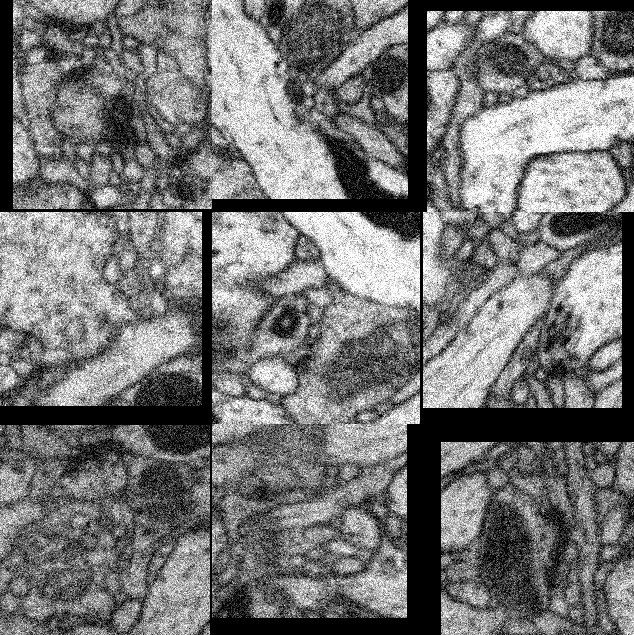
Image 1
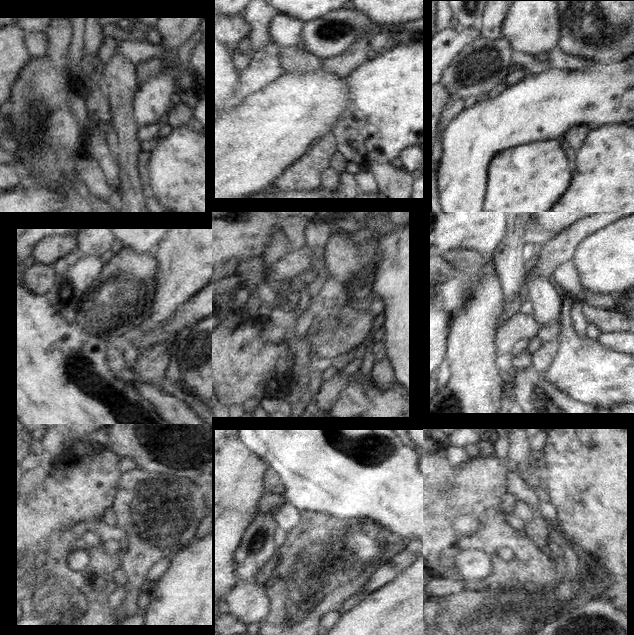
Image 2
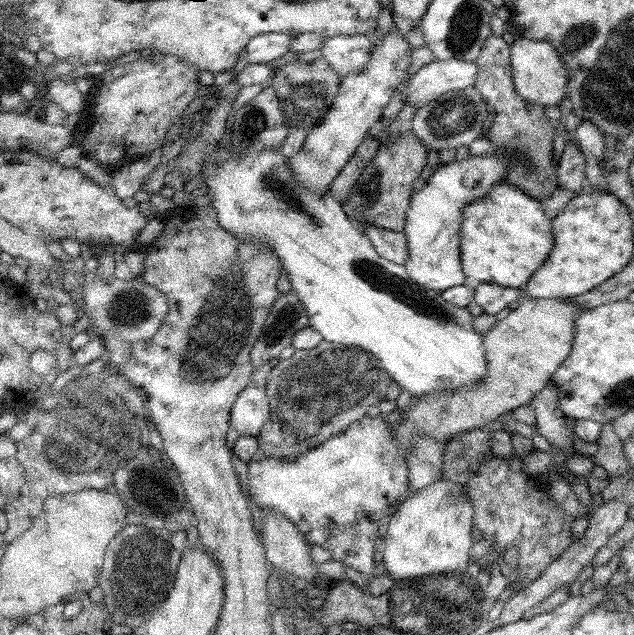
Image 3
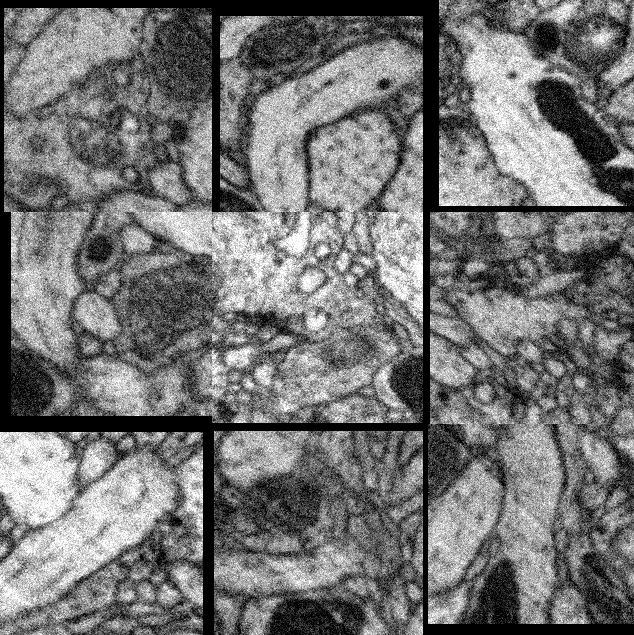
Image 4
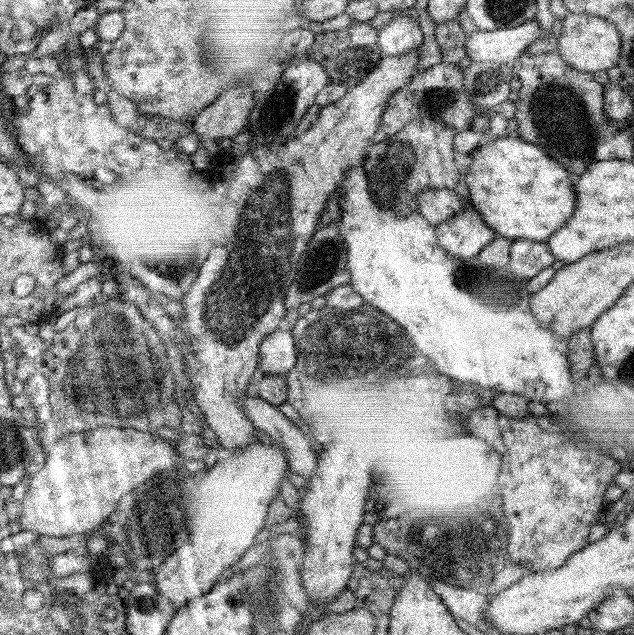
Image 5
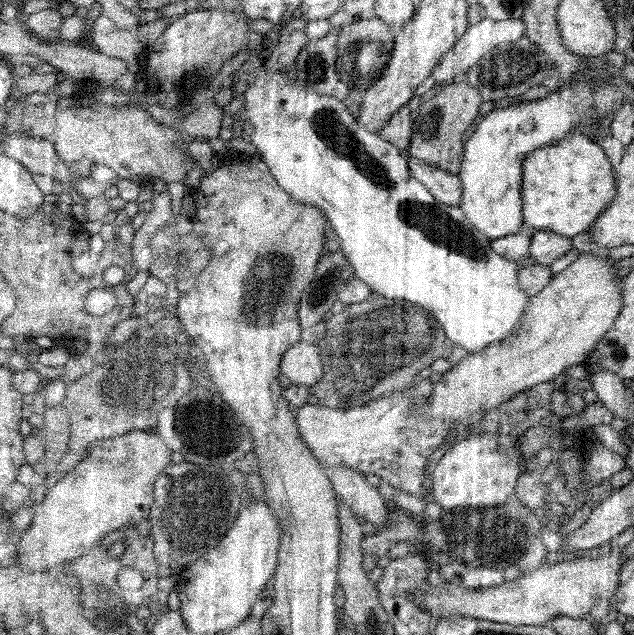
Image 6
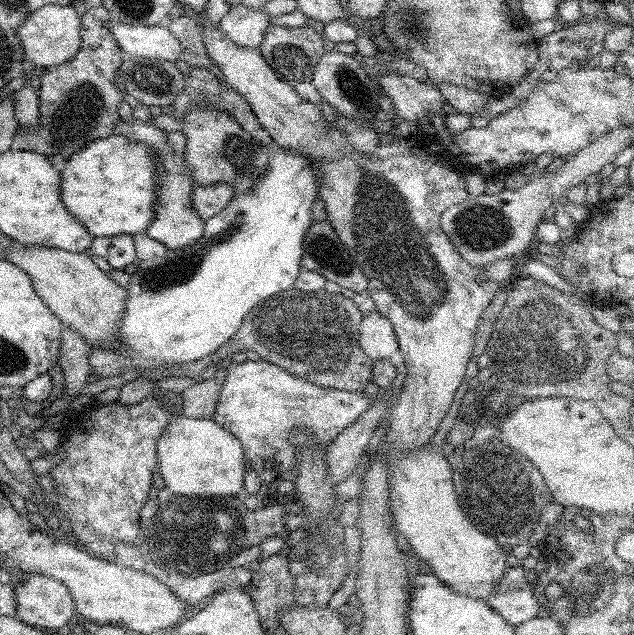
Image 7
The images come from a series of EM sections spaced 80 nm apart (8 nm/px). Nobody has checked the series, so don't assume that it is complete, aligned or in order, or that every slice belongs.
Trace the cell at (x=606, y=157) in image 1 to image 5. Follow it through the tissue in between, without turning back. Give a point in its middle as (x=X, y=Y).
(x=522, y=194)

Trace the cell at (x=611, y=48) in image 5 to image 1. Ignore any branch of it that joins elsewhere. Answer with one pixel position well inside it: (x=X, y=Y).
(x=563, y=31)

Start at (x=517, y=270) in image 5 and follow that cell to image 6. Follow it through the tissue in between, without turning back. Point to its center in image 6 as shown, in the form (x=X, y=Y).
(x=547, y=247)

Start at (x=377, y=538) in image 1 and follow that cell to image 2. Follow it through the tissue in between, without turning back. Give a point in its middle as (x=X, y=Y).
(x=548, y=308)

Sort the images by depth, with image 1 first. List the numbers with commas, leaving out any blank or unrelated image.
1, 2, 4, 6, 3, 7, 5

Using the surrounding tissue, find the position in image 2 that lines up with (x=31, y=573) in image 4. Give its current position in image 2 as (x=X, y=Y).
(x=226, y=160)

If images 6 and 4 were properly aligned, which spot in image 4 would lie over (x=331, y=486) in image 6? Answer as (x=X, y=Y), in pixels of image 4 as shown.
(x=557, y=433)

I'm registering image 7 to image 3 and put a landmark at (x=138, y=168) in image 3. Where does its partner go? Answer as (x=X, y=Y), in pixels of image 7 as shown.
(x=466, y=91)

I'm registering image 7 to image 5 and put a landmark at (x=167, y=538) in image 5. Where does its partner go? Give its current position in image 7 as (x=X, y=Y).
(x=489, y=518)

